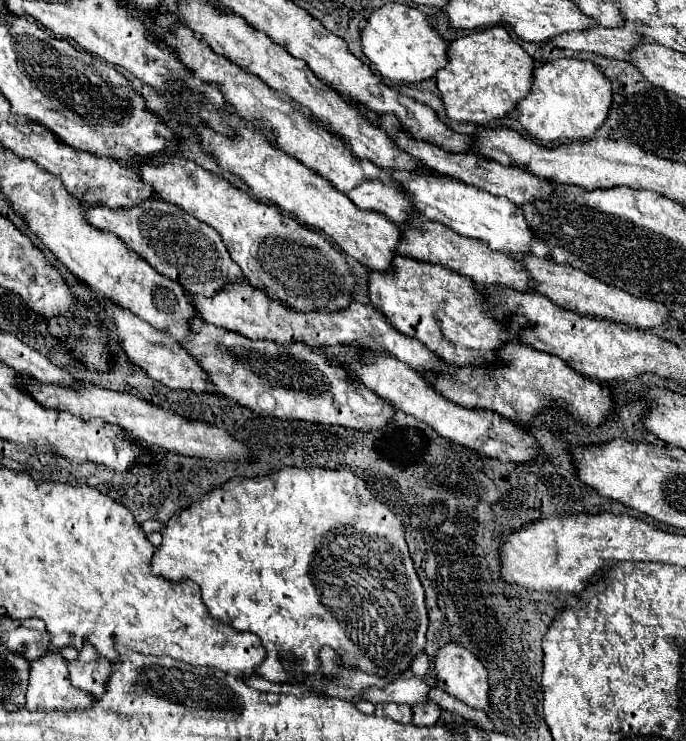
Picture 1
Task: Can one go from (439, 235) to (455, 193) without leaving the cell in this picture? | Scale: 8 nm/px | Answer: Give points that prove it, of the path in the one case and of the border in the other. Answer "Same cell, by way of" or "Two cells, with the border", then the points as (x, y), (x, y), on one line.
Two cells, with the border (418, 213), (419, 216), (424, 216), (430, 221), (442, 223), (442, 225), (450, 227), (458, 235), (483, 241), (492, 251), (499, 251), (516, 257)

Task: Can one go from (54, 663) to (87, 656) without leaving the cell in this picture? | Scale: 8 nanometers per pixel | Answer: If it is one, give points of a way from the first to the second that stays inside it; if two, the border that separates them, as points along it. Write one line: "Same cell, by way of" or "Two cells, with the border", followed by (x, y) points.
Two cells, with the border (67, 660), (67, 668), (70, 683), (75, 688), (82, 689), (82, 691), (87, 691), (88, 693), (91, 693), (95, 698)

